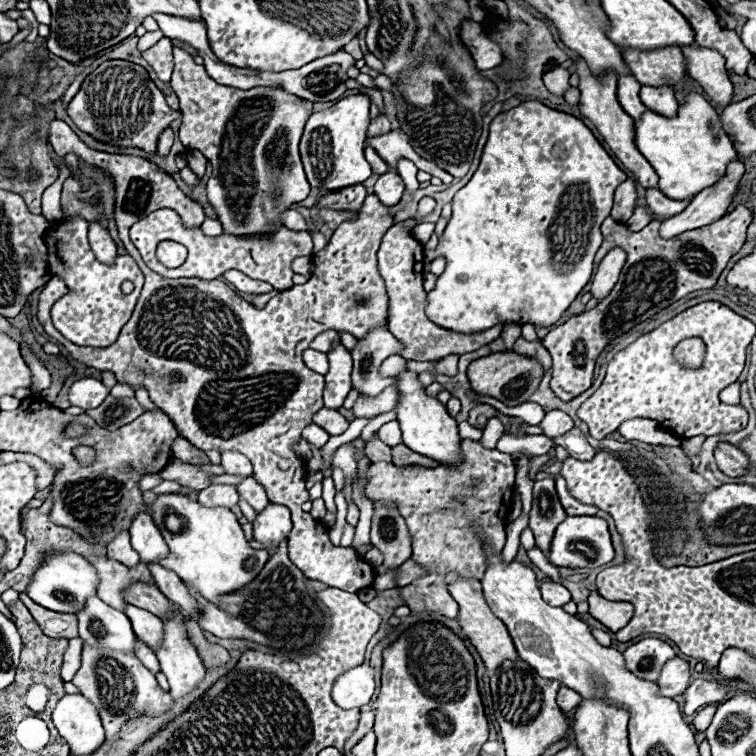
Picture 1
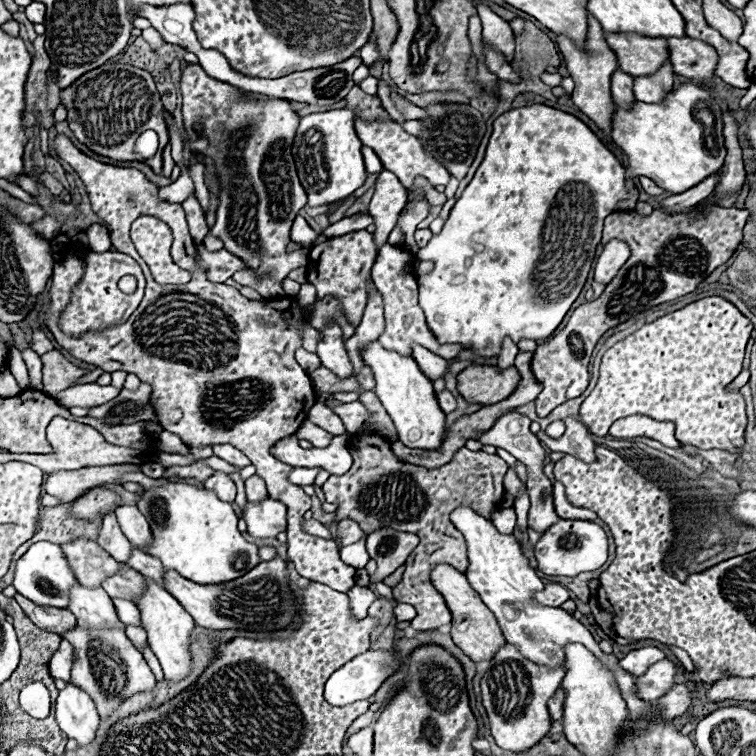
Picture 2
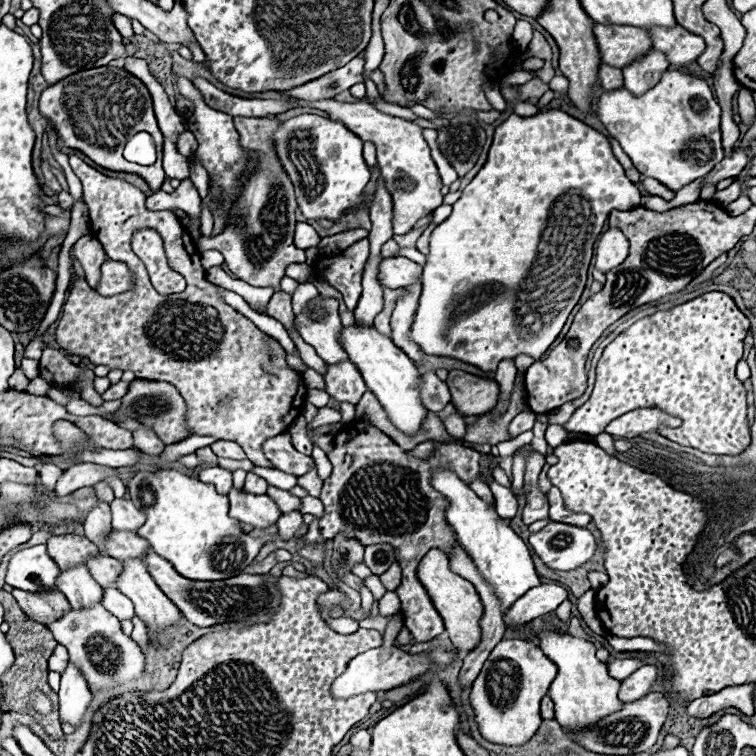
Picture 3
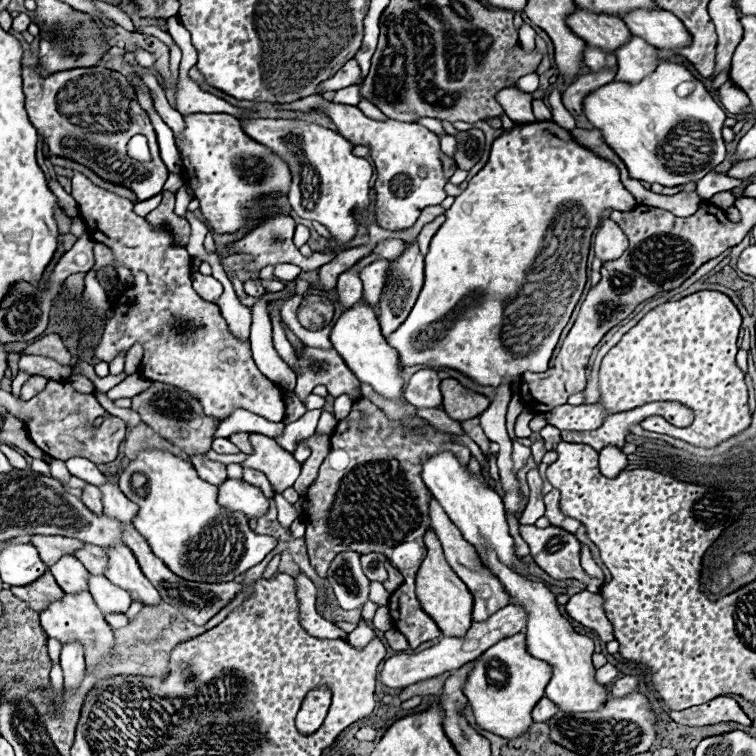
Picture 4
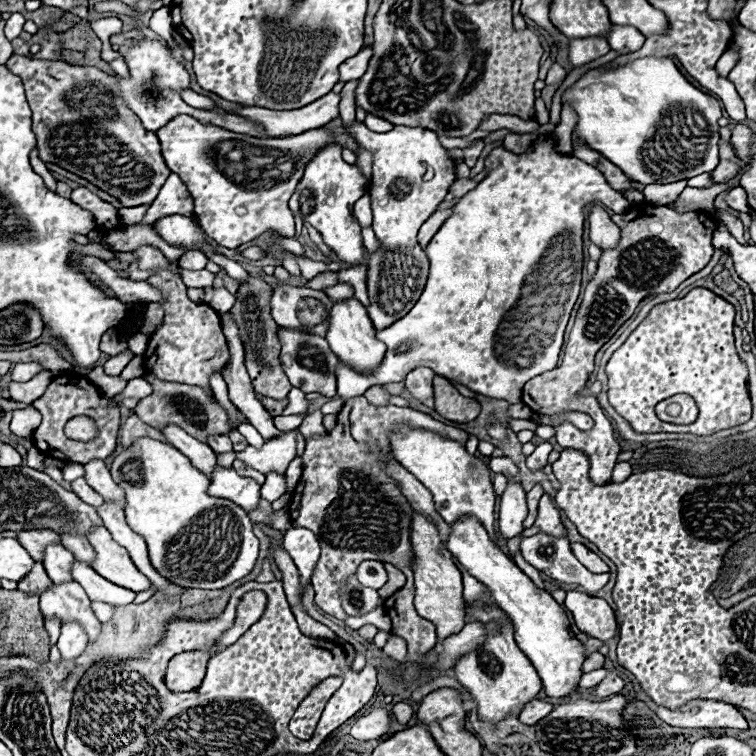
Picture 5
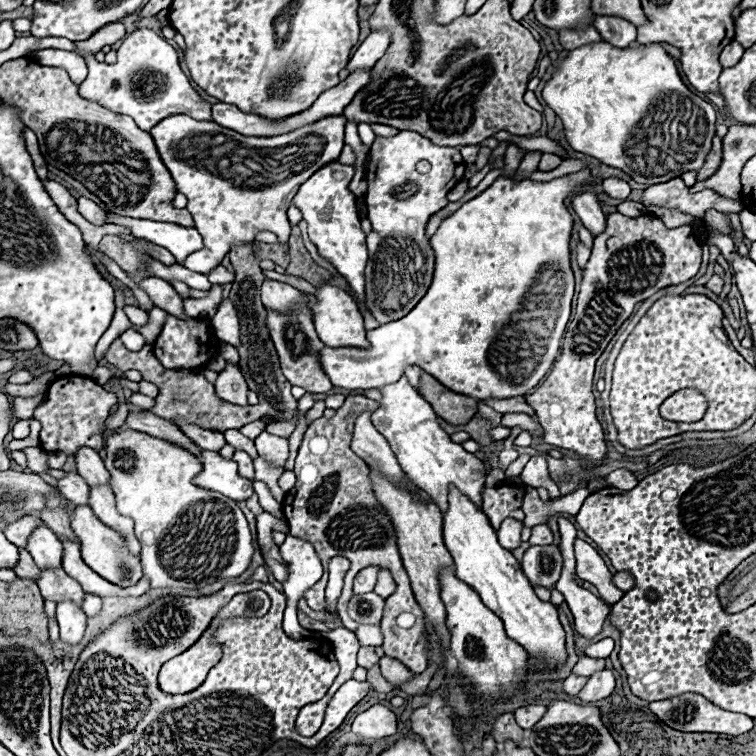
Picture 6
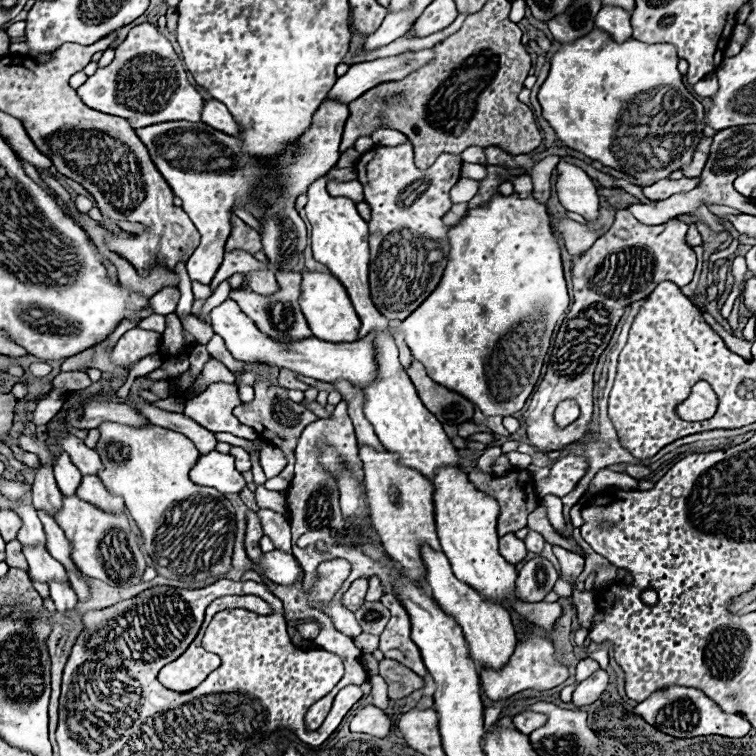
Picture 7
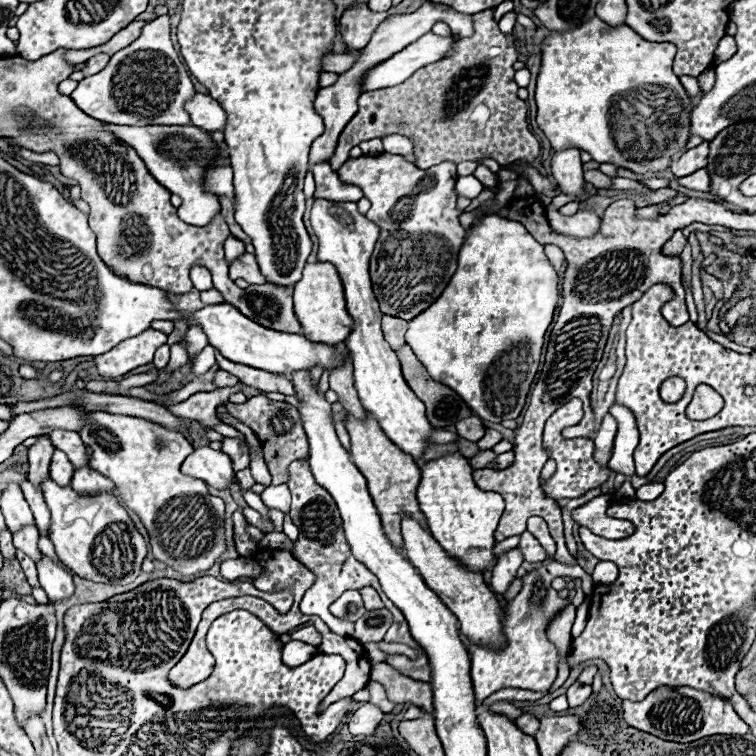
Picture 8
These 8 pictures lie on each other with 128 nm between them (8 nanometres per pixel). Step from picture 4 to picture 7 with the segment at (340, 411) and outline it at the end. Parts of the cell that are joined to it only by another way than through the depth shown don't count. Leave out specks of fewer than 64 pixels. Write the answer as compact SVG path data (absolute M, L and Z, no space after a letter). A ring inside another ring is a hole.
M516 192L510 196L502 196L502 194L494 194L488 200L488 206L476 206L470 208L466 212L466 216L448 230L448 240L450 240L450 252L448 252L448 264L444 268L444 274L440 278L440 284L436 286L436 290L424 300L422 306L418 306L406 320L402 320L402 324L398 326L398 330L404 334L404 342L412 352L412 356L422 362L426 366L428 376L438 382L440 386L446 386L452 392L462 394L464 398L468 398L472 404L476 404L484 416L512 416L516 414L524 402L528 400L528 396L534 392L534 386L540 378L540 370L544 366L544 356L548 352L552 334L556 324L564 318L568 306L570 306L570 296L568 296L568 286L564 280L564 270L562 270L562 260L560 260L560 244L558 244L558 234L552 230L550 226L550 212L548 212L548 204L546 202L538 202L534 198L534 194L530 194L528 198L520 198ZM224 300L220 306L212 308L210 312L210 324L216 334L220 334L226 342L226 348L230 354L240 360L240 362L266 362L274 364L278 368L286 366L302 376L322 380L322 382L336 382L336 380L348 380L358 388L366 388L368 384L374 384L378 378L378 362L376 362L376 348L374 348L374 334L364 336L362 340L356 342L342 342L342 344L332 344L324 342L318 338L310 340L300 340L294 344L278 344L264 336L254 322L238 308L234 300Z

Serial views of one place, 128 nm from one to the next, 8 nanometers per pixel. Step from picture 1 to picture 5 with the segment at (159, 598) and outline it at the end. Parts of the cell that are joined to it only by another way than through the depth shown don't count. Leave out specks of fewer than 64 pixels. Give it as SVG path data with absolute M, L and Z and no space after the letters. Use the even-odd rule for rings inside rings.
M60 534L60 536L62 536L62 544L76 556L78 562L92 566L92 562L96 560L96 552L90 546L86 536L64 536L64 534Z

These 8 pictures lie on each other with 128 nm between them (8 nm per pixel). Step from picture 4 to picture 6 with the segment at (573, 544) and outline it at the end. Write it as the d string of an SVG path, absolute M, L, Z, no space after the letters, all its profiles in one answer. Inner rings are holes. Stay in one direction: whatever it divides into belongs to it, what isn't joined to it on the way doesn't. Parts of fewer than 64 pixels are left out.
M554 544L548 546L530 546L524 552L522 568L532 586L552 586L558 582L562 574L564 558L560 554L560 548ZM617 572L613 576L614 584L622 591L628 591L634 586L634 577L630 572Z

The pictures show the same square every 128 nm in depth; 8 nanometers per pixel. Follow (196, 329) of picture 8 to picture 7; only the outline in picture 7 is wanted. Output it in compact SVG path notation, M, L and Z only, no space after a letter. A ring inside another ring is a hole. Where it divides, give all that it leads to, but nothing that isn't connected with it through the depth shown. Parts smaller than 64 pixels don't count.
M266 270L266 272L250 272L250 288L256 294L262 296L270 296L274 292L278 292L278 282L274 278L274 272ZM222 282L222 284L216 288L216 292L208 298L208 302L204 304L202 314L198 314L198 318L200 318L200 320L208 320L208 312L210 312L214 306L218 306L224 298L228 298L228 294L230 294L230 284L228 284L228 282Z

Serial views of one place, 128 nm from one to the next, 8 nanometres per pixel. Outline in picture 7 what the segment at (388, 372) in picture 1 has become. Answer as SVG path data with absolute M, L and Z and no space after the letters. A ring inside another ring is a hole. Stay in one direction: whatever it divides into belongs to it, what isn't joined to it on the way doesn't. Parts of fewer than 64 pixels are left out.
M280 272L278 284L280 284L280 290L274 296L258 296L258 294L246 292L246 290L232 290L230 298L236 300L240 304L240 308L246 312L246 316L250 316L254 320L254 324L276 342L296 342L296 340L312 338L314 334L310 332L306 318L298 304L300 294L302 294L302 274L300 272ZM282 368L282 370L280 370L280 380L278 380L278 384L282 384L282 386L288 388L288 390L308 390L308 384L306 384L306 382L300 382L300 380L296 378L296 372L292 372L292 370L288 370L288 368Z

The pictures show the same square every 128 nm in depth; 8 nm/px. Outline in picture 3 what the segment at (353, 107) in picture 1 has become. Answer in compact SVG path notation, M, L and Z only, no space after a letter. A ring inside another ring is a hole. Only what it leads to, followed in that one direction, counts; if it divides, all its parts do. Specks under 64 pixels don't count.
M318 114L294 116L276 130L274 142L306 218L338 220L346 210L362 204L362 190L370 180L370 168L362 158L362 140L344 124Z

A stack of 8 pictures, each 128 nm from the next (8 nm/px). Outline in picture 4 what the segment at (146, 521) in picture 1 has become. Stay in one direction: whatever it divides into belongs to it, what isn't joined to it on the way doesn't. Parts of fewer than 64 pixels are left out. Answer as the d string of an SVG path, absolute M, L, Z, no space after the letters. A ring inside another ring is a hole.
M108 478L110 482L106 482L100 490L104 494L102 502L104 502L104 514L118 520L118 522L124 522L124 524L130 524L132 518L138 514L138 506L134 502L130 502L122 492L120 488L114 484L112 478Z

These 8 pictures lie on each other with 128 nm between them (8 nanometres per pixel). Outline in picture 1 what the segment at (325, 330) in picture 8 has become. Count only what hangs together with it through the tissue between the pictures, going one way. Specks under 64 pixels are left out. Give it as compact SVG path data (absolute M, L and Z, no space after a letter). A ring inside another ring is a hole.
M406 370L398 374L398 390L400 390L400 402L396 406L398 412L398 422L402 428L402 438L404 444L422 454L428 456L436 462L440 462L442 466L454 466L458 462L462 462L462 448L460 448L460 434L458 434L458 422L446 412L446 406L442 406L436 398L430 398L424 394L424 388L418 384L418 374Z

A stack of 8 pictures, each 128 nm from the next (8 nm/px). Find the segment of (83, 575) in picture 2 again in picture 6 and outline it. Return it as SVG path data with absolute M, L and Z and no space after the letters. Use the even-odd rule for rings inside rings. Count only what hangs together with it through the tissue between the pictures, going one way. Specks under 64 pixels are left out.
M24 516L22 520L16 520L12 524L6 526L4 534L6 538L16 544L18 548L26 548L28 546L28 538L32 536L32 532L42 524L40 518L34 518L34 516Z

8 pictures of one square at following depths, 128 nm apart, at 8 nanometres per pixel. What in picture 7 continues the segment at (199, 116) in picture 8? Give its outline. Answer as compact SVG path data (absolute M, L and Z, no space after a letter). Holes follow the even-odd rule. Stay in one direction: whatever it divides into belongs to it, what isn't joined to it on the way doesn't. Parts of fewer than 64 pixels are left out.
M208 100L202 108L202 122L210 124L212 128L218 128L230 136L240 136L240 124L234 120L234 116L228 112L228 108L218 100Z

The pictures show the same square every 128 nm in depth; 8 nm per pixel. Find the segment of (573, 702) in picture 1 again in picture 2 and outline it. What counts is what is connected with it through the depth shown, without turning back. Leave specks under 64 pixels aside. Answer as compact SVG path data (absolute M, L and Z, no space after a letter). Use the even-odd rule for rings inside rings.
M558 688L558 690L556 690L556 694L550 698L550 702L548 702L548 710L550 710L552 720L560 720L560 718L562 718L564 698L566 698L566 692L564 692L562 688Z

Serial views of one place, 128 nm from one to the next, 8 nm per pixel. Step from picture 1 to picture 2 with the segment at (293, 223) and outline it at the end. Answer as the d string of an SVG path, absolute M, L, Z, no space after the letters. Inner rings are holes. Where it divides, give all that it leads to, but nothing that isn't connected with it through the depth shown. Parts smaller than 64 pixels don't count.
M296 216L294 224L292 224L290 238L292 238L294 242L300 242L300 244L304 244L306 248L310 248L310 246L314 244L314 240L318 238L318 234L306 224L306 220L304 220L302 216Z

